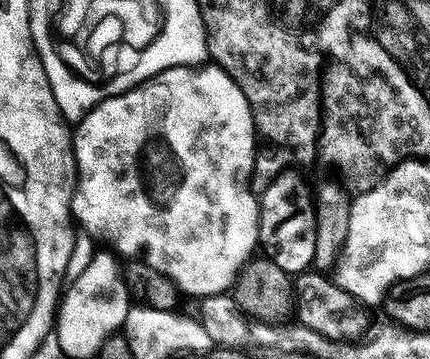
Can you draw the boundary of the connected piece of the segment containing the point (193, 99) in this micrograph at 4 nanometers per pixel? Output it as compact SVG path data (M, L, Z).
M212 62L188 68L168 68L158 76L153 76L144 84L127 90L118 96L99 102L84 118L76 121L71 132L73 138L73 153L77 163L77 188L73 192L73 219L81 224L93 236L103 236L111 240L122 257L140 258L150 264L155 270L173 280L177 287L187 297L219 295L228 293L242 265L254 255L259 244L258 197L249 187L249 177L253 175L253 158L255 155L255 129L253 127L253 112L249 109L247 98L243 98L243 90L235 86L235 82L222 68Z

